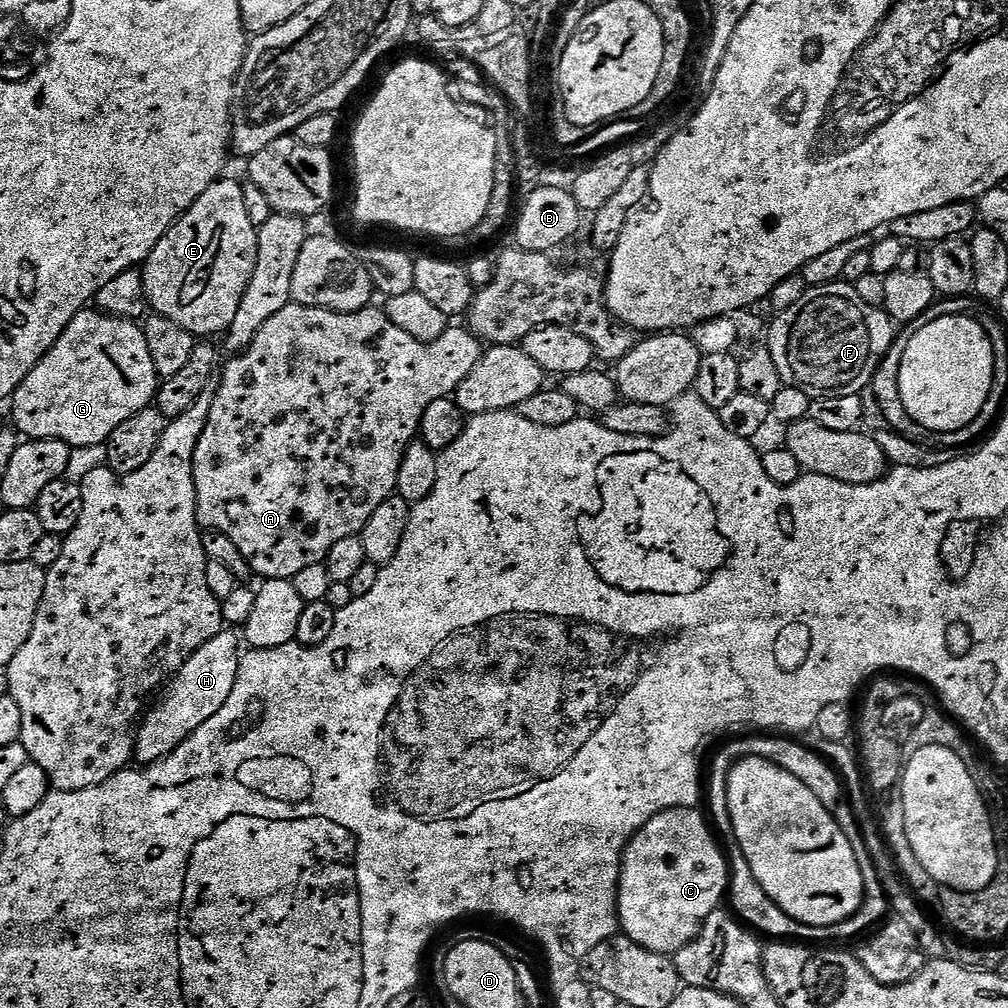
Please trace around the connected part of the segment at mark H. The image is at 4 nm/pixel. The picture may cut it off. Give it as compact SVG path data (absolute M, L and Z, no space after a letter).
M222 631L175 672L159 699L147 709L139 725L134 753L137 765L147 766L164 760L183 740L189 740L198 726L222 710L226 698L230 698L230 690L234 690L234 682L238 682L241 648L241 637L235 631Z

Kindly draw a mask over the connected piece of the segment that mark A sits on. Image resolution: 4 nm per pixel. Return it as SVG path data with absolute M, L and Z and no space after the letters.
M287 304L278 314L274 314L274 318L270 318L270 322L266 322L266 326L262 326L262 330L258 330L248 349L233 355L229 359L232 361L228 365L225 363L219 373L220 388L215 389L216 397L210 408L206 430L202 430L202 438L198 438L198 446L194 450L192 473L196 487L196 521L201 529L221 532L226 534L226 538L231 538L234 546L242 550L242 558L246 558L253 573L264 580L291 580L301 570L306 570L306 566L323 564L337 542L342 542L342 538L359 536L366 522L370 522L370 514L374 514L386 498L394 495L402 458L417 439L426 410L434 402L449 399L466 374L478 366L485 351L480 339L464 326L449 326L442 338L423 344L418 338L410 338L406 330L394 326L388 315L376 306L369 306L361 312L331 312L301 304Z

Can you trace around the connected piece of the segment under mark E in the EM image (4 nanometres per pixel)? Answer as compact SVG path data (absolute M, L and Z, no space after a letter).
M228 179L216 180L210 186L210 190L206 190L206 194L202 194L202 198L198 198L198 202L194 202L194 206L190 206L190 210L186 210L186 214L182 214L182 218L176 220L176 225L162 237L158 242L158 246L154 246L154 250L142 265L149 309L155 315L165 316L170 322L178 322L187 332L191 332L197 338L216 338L212 336L218 335L217 337L219 337L221 334L227 333L230 322L234 322L234 314L238 314L242 294L246 294L246 290L250 286L250 278L254 274L254 266L258 262L258 230L254 226L254 222L250 222L250 217L246 214L246 205L244 205L242 199L244 184L241 181Z

